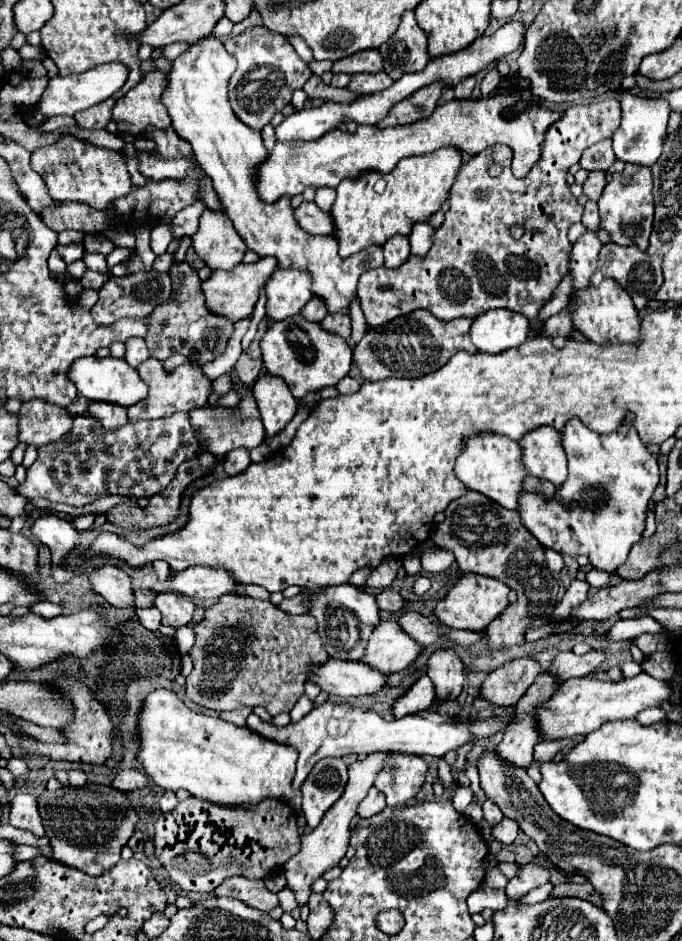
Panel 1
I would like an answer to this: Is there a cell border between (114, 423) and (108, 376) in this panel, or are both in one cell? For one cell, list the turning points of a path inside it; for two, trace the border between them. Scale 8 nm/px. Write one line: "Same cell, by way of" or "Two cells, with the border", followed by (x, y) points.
Two cells, with the border (91, 401), (109, 402), (113, 405), (124, 406), (124, 408), (127, 409)

